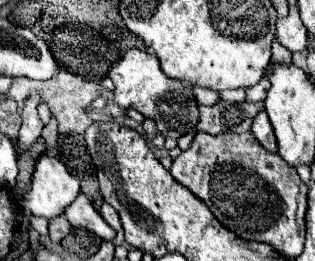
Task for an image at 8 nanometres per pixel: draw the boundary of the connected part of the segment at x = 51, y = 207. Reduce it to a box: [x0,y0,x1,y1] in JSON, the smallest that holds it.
[22,152,80,218]

